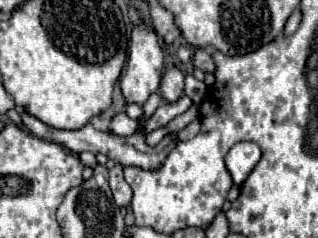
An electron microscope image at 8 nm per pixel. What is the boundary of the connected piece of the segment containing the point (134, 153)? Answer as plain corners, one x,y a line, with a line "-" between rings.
152,93
152,97
148,97
148,101
144,103
144,115
138,119
138,121
140,121
140,129
138,129
136,133
128,135
128,137
118,137
118,135
112,135
112,133
108,133
108,131
98,131
98,129
92,127
92,123
88,123
88,125
84,125
82,129
76,129
76,131
52,129
50,125
38,121
36,117
32,117
32,115
28,115
28,113
22,115
22,121
24,121
24,125
28,127
28,131
30,131
32,135
36,135
36,137
40,137
40,139
54,141
54,143
58,143
58,145
70,149
72,153
82,153
82,151
90,151
90,153
104,153
104,155
112,157
116,163
120,163
120,165
136,165
136,167
142,167
142,169
156,169
156,167
160,165
160,161
170,153
170,149
176,147
174,143
170,145
170,141
166,141
166,139
164,139
162,143
158,143
156,147
148,147
148,145
146,145
144,127
146,127
148,119
152,117
152,113
158,109
160,101
162,101
162,97
160,97
158,93

